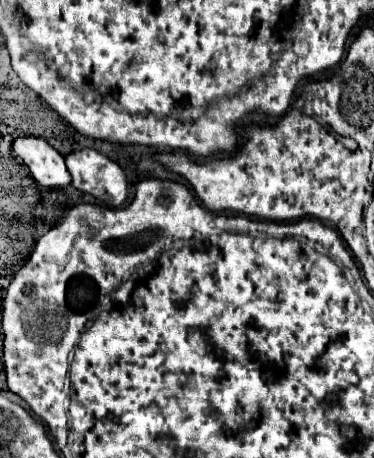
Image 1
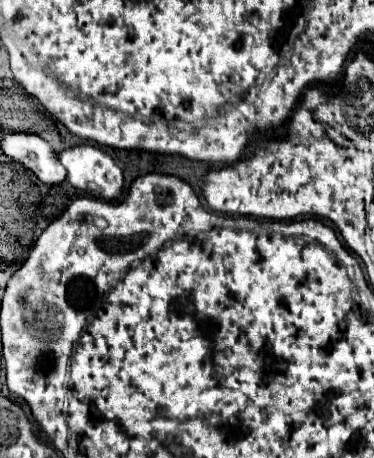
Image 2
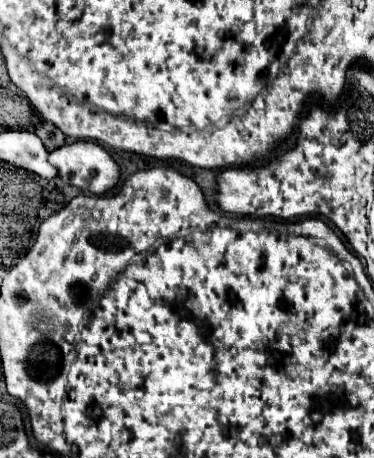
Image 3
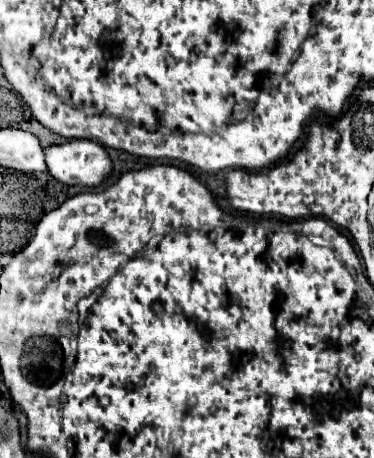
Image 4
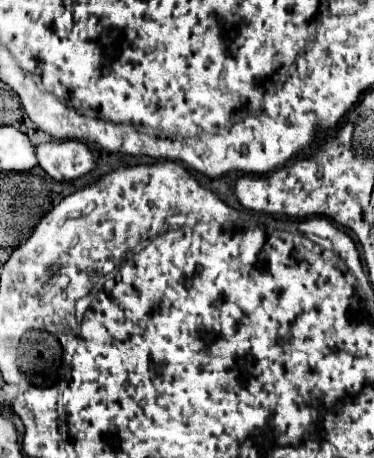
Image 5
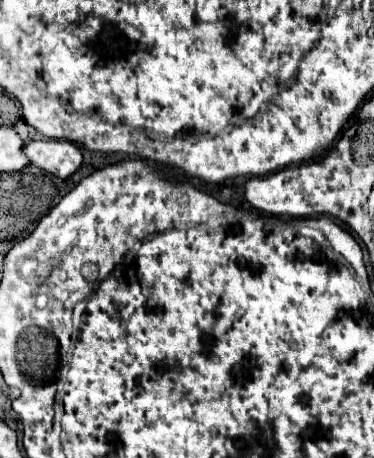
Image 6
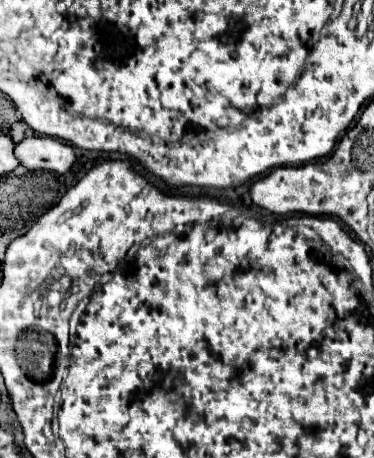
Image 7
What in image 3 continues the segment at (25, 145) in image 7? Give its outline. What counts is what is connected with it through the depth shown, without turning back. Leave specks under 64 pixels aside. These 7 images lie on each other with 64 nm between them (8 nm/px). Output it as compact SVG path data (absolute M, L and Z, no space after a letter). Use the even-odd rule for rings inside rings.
M80 140L80 142L74 142L74 144L64 144L64 146L56 148L56 150L52 150L48 154L48 160L58 170L58 178L64 184L78 186L78 188L88 190L92 194L104 194L106 190L116 186L116 182L120 178L118 164L112 160L112 156L100 144L90 142L90 140Z

